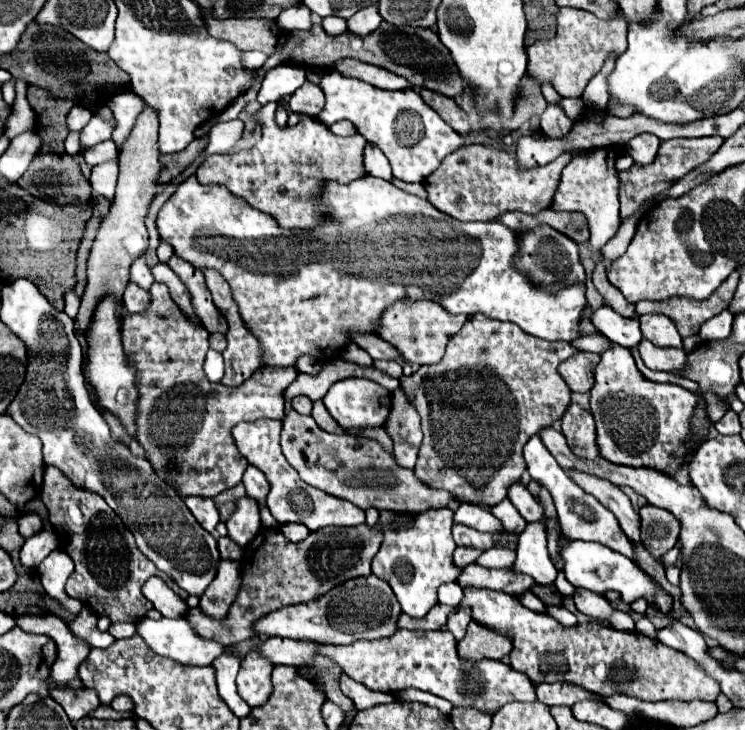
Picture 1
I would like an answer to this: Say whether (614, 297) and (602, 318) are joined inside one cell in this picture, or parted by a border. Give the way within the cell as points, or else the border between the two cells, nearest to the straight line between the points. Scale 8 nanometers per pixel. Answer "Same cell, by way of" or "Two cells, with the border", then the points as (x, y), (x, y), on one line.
Two cells, with the border (605, 303), (608, 303), (616, 312), (618, 312), (618, 314), (621, 314), (626, 318), (637, 318)

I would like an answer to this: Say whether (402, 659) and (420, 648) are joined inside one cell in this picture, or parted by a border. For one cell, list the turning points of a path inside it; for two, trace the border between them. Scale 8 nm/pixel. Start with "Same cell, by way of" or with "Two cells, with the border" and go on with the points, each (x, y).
Same cell, by way of (410, 654)

